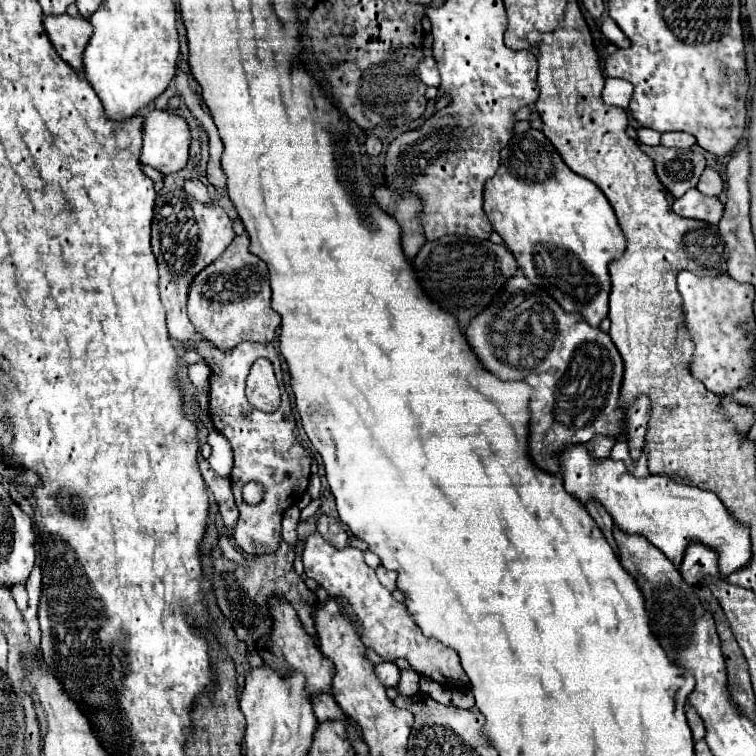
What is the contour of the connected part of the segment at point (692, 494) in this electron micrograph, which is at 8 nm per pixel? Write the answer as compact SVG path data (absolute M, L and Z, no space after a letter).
M570 446L560 454L564 488L574 494L580 502L598 500L628 534L642 534L654 544L664 556L680 566L686 548L692 542L704 544L718 554L718 570L722 576L730 576L734 570L742 570L752 560L752 546L748 536L748 526L728 514L728 508L722 500L706 490L696 486L682 486L666 476L648 476L636 478L624 466L612 458L594 462L584 446Z

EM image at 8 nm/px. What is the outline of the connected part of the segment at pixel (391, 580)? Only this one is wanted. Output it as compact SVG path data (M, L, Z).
M378 566L378 568L376 568L376 574L378 574L380 582L382 582L390 592L396 590L396 572L388 572L384 566Z

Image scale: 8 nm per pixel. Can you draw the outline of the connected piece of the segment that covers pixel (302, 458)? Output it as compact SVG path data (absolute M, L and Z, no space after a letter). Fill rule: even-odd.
M198 340L194 344L196 352L206 360L212 374L208 378L208 416L214 424L214 428L226 436L226 440L232 446L234 452L234 466L230 472L234 502L240 510L240 516L234 524L234 538L242 552L260 556L260 554L272 554L278 550L282 542L282 516L284 512L294 506L300 496L306 492L310 482L310 454L300 446L300 442L294 436L296 420L292 416L290 402L284 402L274 414L266 414L250 406L244 386L246 376L252 368L252 364L258 358L268 358L274 364L276 376L282 384L282 370L280 370L280 358L272 344L252 344L242 342L230 352L224 352L216 348L208 340ZM248 482L260 482L266 488L264 500L256 506L250 506L242 500L242 486Z

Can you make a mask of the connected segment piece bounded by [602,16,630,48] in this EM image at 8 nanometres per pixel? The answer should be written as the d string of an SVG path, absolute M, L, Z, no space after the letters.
M604 16L604 20L602 20L602 34L604 34L612 44L616 44L618 48L630 48L630 40L626 38L626 34L618 28L618 24L616 24L610 16Z

